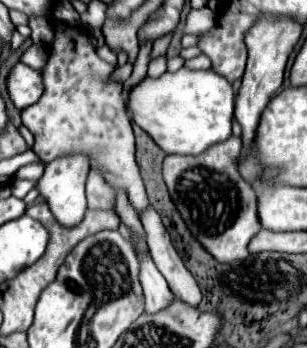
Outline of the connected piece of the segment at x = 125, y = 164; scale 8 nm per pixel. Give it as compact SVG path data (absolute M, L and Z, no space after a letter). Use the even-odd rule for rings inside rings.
M57 22L55 42L49 48L49 68L41 72L45 92L37 104L21 112L21 118L23 126L35 136L33 152L45 164L57 156L65 156L65 152L73 152L73 148L89 148L91 168L101 168L107 184L125 188L129 192L129 200L139 212L149 206L149 200L135 162L135 136L121 92L123 84L107 80L113 70L115 66L103 62L93 48L89 48L87 32Z

